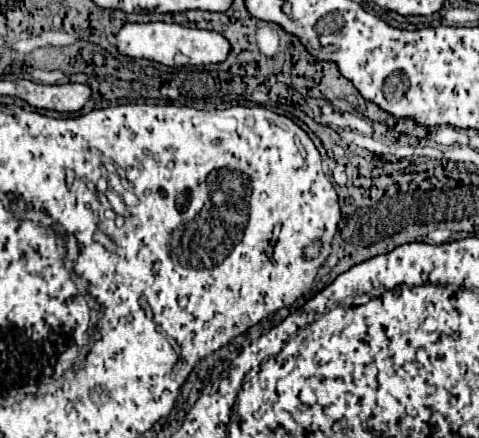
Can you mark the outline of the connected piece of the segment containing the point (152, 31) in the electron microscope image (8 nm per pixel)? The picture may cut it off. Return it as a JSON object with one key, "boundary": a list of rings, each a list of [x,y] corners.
{"boundary":[[[149,22],[149,24],[125,24],[117,38],[117,48],[121,54],[133,56],[133,58],[147,58],[155,60],[167,66],[187,66],[187,64],[217,64],[223,62],[229,52],[231,44],[229,40],[211,30],[199,30],[199,28],[185,28],[179,24],[167,24],[167,22]]]}

